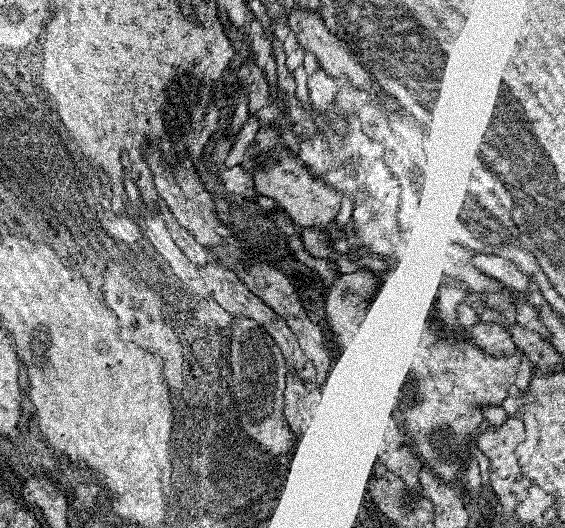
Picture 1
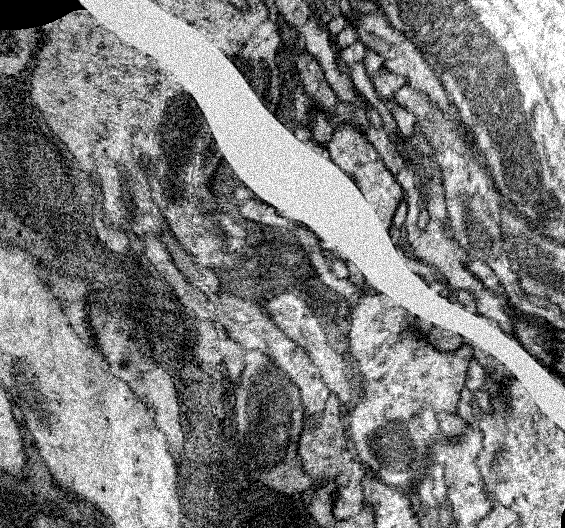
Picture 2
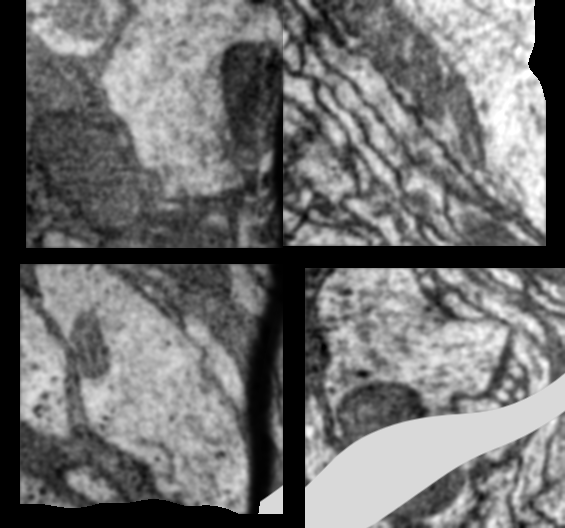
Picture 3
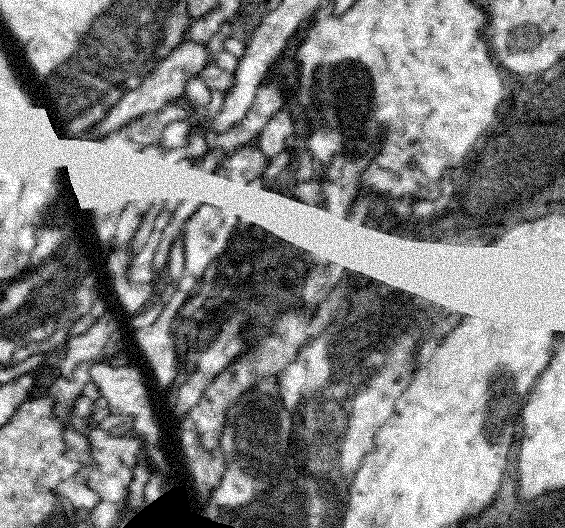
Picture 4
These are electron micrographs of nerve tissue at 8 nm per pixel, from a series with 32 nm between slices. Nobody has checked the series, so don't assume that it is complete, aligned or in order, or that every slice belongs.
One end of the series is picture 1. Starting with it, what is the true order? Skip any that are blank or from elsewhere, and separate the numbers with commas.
1, 2, 4, 3

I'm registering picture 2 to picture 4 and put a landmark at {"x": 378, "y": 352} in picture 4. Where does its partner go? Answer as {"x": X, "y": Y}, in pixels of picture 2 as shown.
{"x": 141, "y": 338}

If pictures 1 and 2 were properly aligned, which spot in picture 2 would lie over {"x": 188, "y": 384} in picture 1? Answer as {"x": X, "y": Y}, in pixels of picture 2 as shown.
{"x": 187, "y": 436}

